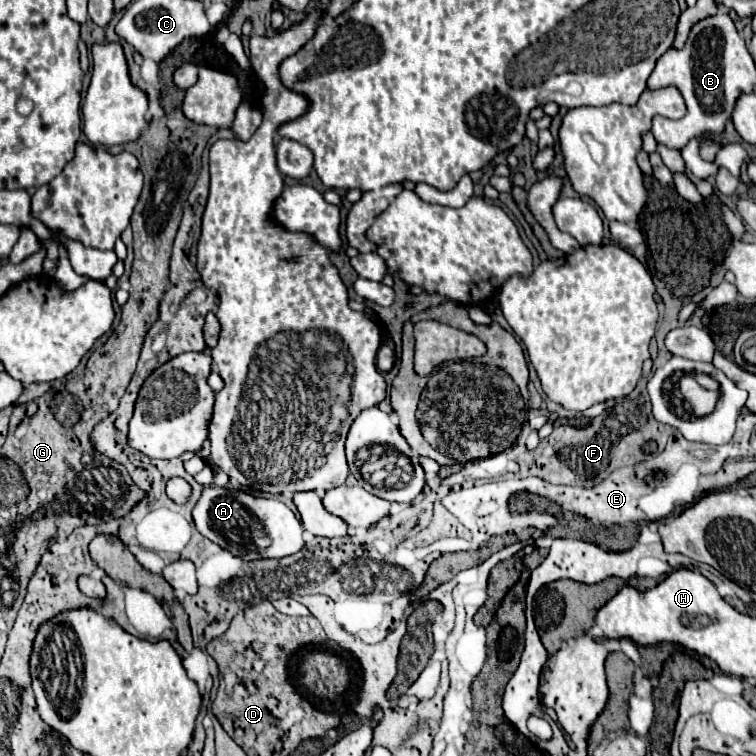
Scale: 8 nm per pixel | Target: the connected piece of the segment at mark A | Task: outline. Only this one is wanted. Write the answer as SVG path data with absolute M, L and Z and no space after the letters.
M208 487L202 491L202 497L194 507L192 517L196 529L204 537L208 537L210 541L244 561L282 559L286 555L298 553L304 547L304 529L300 519L276 499L254 497L244 491Z

